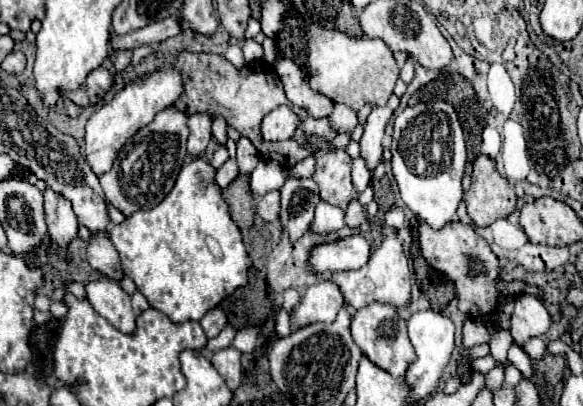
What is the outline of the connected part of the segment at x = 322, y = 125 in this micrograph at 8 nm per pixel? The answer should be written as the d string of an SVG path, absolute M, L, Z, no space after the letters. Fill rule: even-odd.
M182 52L178 54L176 58L176 68L184 74L184 94L180 96L180 100L174 104L176 108L184 110L186 114L194 114L194 112L210 112L212 116L218 116L218 114L224 114L226 116L226 122L232 124L240 134L248 136L252 140L252 144L256 146L256 150L260 152L260 156L268 158L268 160L276 160L280 162L284 168L294 168L300 160L308 158L310 156L310 148L304 144L304 136L306 134L318 134L326 140L332 140L338 136L338 132L332 128L330 124L330 118L310 118L308 112L300 106L294 106L286 96L284 96L284 90L282 90L282 82L278 78L278 74L274 72L274 68L268 64L268 68L262 64L262 66L256 66L256 72L254 70L248 70L246 66L244 68L236 68L234 64L230 64L224 56L220 54L192 54L192 52ZM278 106L290 106L296 116L300 118L300 126L296 128L294 136L286 142L266 142L260 134L260 122L262 118L278 108Z

